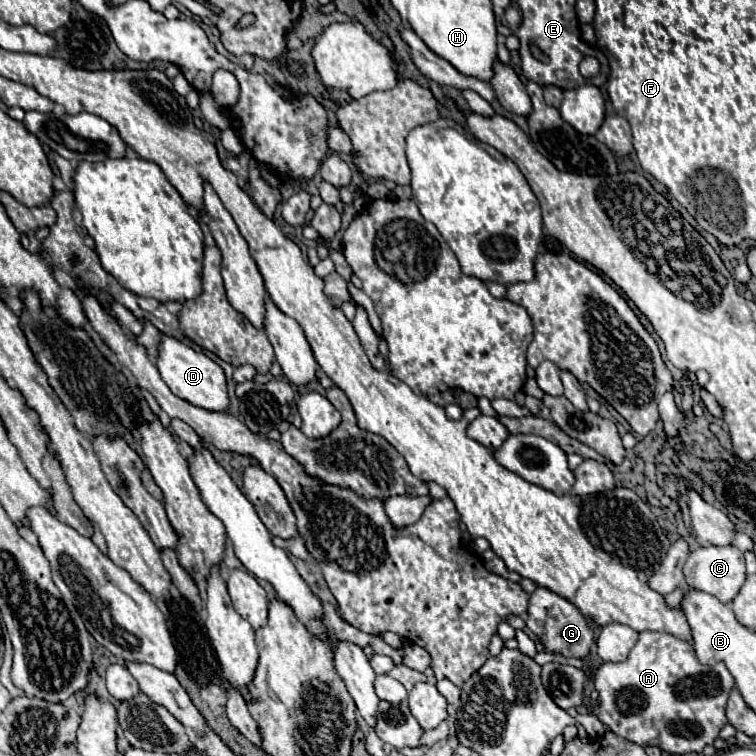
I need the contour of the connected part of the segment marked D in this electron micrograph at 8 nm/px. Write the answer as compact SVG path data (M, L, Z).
M162 336L156 366L160 370L162 380L168 384L168 388L176 396L182 396L182 400L190 400L190 404L198 404L198 408L206 408L210 412L228 412L230 400L228 400L224 370L216 362L212 362L206 354L184 346L176 338Z

